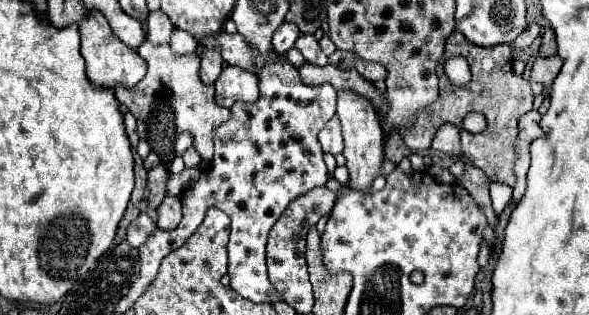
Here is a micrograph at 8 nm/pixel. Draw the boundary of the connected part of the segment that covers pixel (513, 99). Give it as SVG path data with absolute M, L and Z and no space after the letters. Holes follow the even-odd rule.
M455 31L447 39L445 53L441 57L441 63L437 65L437 77L439 77L439 85L441 85L439 97L437 97L437 101L433 101L431 105L427 105L425 109L421 109L417 113L411 127L397 127L397 133L401 135L403 143L413 151L429 149L437 129L443 123L453 123L453 125L461 127L467 113L471 113L471 111L483 113L487 117L487 129L483 133L473 135L473 133L467 133L461 129L463 153L475 167L479 167L487 175L489 181L499 181L509 187L515 187L513 167L517 161L517 151L515 151L517 133L519 133L517 127L519 127L521 115L525 115L527 111L533 109L533 91L529 87L529 81L525 81L521 75L513 73L513 59L515 57L513 57L511 45L493 45L489 49L477 47L477 45L465 41L465 37L461 37L461 33ZM453 55L463 55L471 63L473 79L467 87L455 87L443 73L443 61Z

